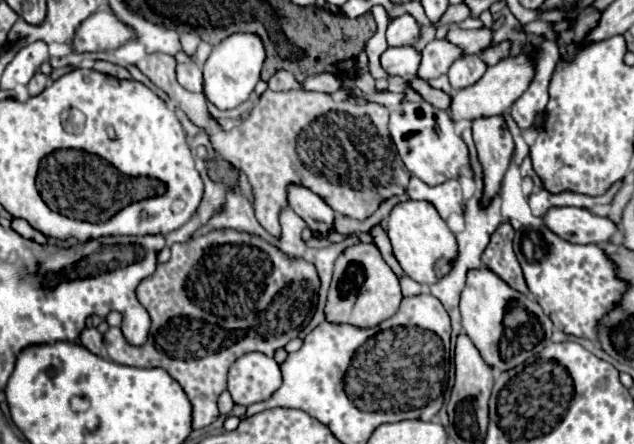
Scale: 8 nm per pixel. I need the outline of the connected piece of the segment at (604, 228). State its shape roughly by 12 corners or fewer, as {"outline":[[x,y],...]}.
{"outline":[[554,207],[544,223],[572,243],[610,243],[612,219]]}

